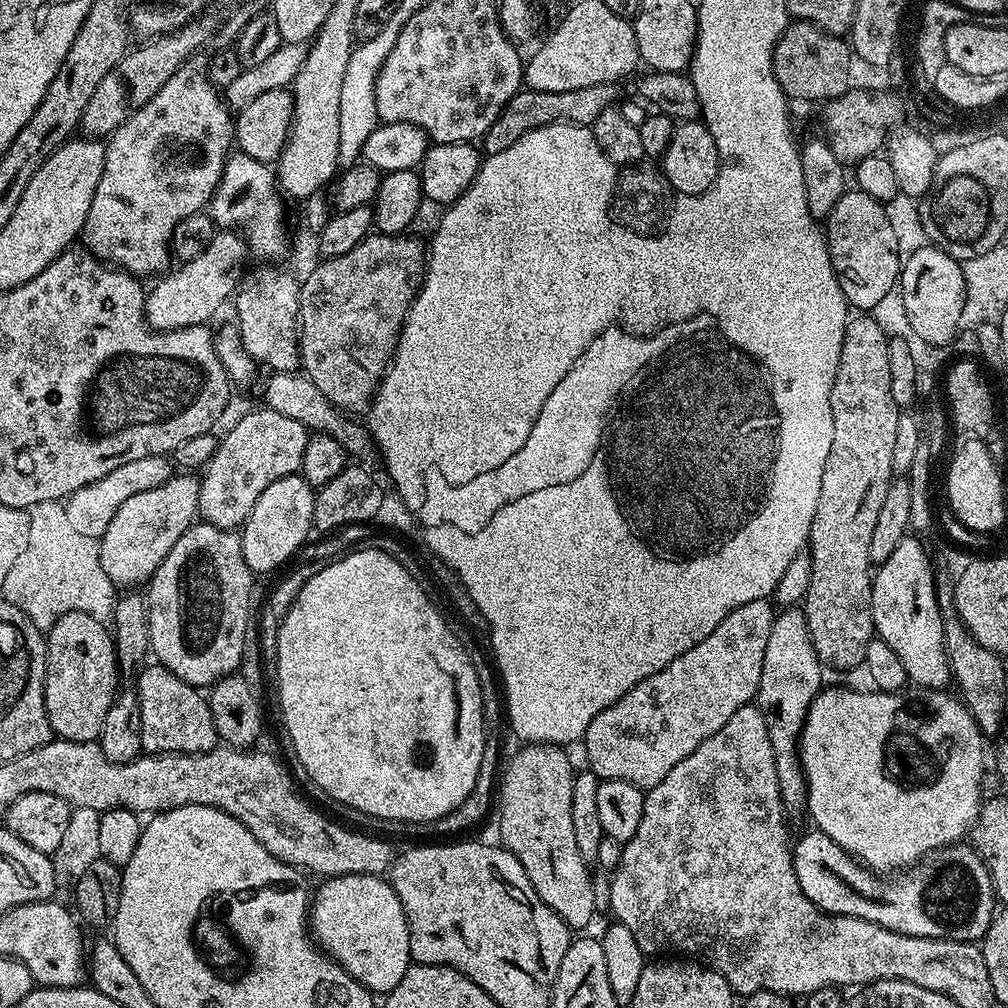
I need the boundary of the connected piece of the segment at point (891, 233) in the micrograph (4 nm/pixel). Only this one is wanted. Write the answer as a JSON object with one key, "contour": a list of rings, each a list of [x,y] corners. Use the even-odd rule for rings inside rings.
{"contour":[[[859,190],[845,191],[826,218],[828,253],[840,279],[842,294],[856,310],[872,310],[897,287],[902,267],[900,240],[883,203]]]}

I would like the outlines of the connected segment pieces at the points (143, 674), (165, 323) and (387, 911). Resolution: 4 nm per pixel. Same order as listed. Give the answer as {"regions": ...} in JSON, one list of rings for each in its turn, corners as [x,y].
{"regions":[[[[149,664],[149,668],[139,669],[140,677],[134,685],[137,702],[140,703],[143,751],[148,754],[209,752],[210,749],[217,747],[216,727],[205,693],[182,682],[182,678],[178,678],[161,664]]],[[[217,231],[206,250],[198,254],[198,258],[183,261],[176,266],[180,268],[173,267],[155,281],[157,284],[153,288],[147,289],[144,297],[144,318],[147,327],[157,332],[173,332],[195,324],[207,325],[208,319],[227,300],[229,303],[230,297],[237,291],[242,280],[240,271],[244,268],[244,258],[248,258],[249,254],[247,243],[239,231]]],[[[333,876],[325,879],[320,889],[315,889],[310,902],[310,930],[317,945],[332,959],[337,960],[353,978],[373,994],[386,994],[402,982],[402,974],[413,963],[410,954],[410,930],[402,902],[394,894],[391,884],[379,876]]]]}

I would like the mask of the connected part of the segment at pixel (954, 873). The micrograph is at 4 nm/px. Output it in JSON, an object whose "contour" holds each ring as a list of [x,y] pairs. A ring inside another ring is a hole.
{"contour":[[[811,830],[800,841],[791,845],[792,849],[792,865],[794,866],[794,874],[798,874],[798,886],[802,886],[802,894],[806,894],[806,898],[815,904],[821,912],[831,914],[833,916],[857,916],[863,920],[874,922],[883,928],[889,928],[895,932],[905,932],[911,936],[925,936],[926,938],[942,938],[943,940],[970,940],[973,942],[983,941],[984,936],[988,933],[988,928],[992,925],[992,917],[998,911],[998,901],[996,898],[996,888],[992,885],[992,879],[988,873],[988,868],[984,865],[984,860],[976,853],[975,847],[969,846],[967,843],[961,842],[958,844],[946,844],[940,848],[933,848],[931,852],[927,853],[917,863],[907,869],[897,880],[888,880],[892,878],[885,878],[883,875],[877,874],[871,868],[865,867],[846,850],[842,850],[842,846],[838,846],[834,842],[834,838],[830,838],[825,832],[819,830]]]}

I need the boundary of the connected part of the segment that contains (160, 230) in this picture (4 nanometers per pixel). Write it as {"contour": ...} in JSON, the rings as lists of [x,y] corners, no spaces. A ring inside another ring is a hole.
{"contour":[[[193,58],[187,64],[183,64],[178,70],[174,70],[174,74],[170,74],[166,84],[162,86],[162,90],[158,90],[158,94],[154,94],[154,98],[150,98],[150,102],[146,102],[146,106],[142,106],[142,110],[138,110],[122,126],[118,126],[118,130],[107,137],[106,140],[106,162],[102,170],[102,178],[94,190],[94,202],[90,202],[90,214],[86,214],[82,244],[89,252],[96,255],[99,260],[111,262],[115,267],[123,268],[125,272],[130,272],[137,278],[145,278],[144,276],[152,275],[152,277],[155,277],[169,267],[170,245],[178,222],[182,222],[182,218],[190,218],[190,214],[207,209],[214,190],[222,178],[222,170],[226,166],[229,155],[234,148],[233,113],[228,105],[225,104],[223,95],[210,82],[205,65],[201,61],[199,64],[198,61],[199,59]]]}

